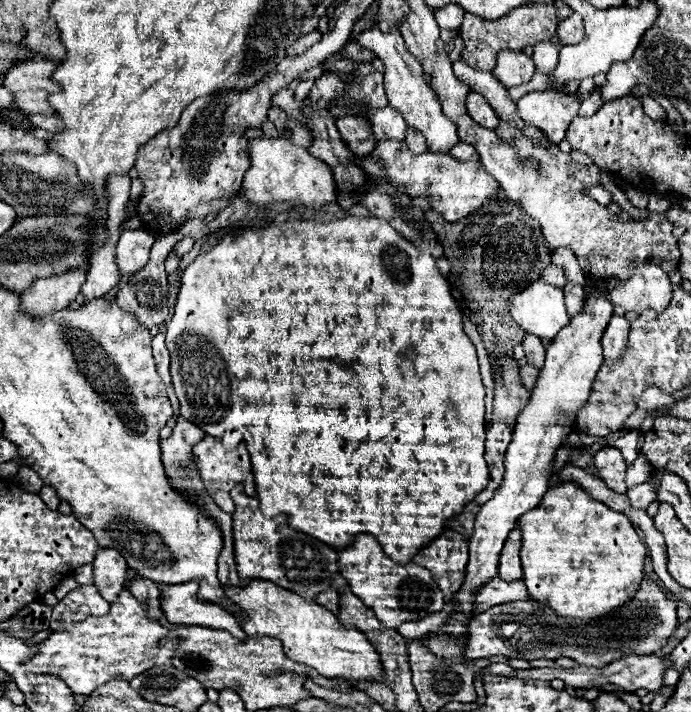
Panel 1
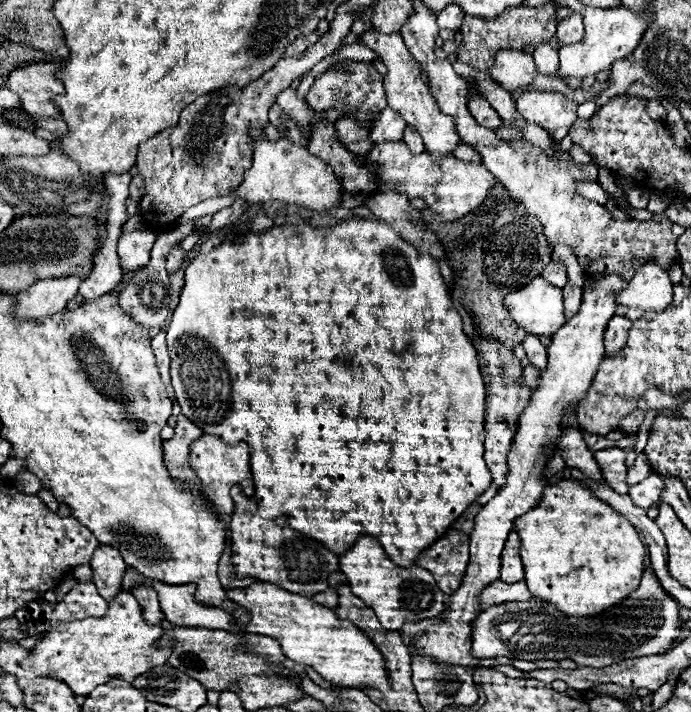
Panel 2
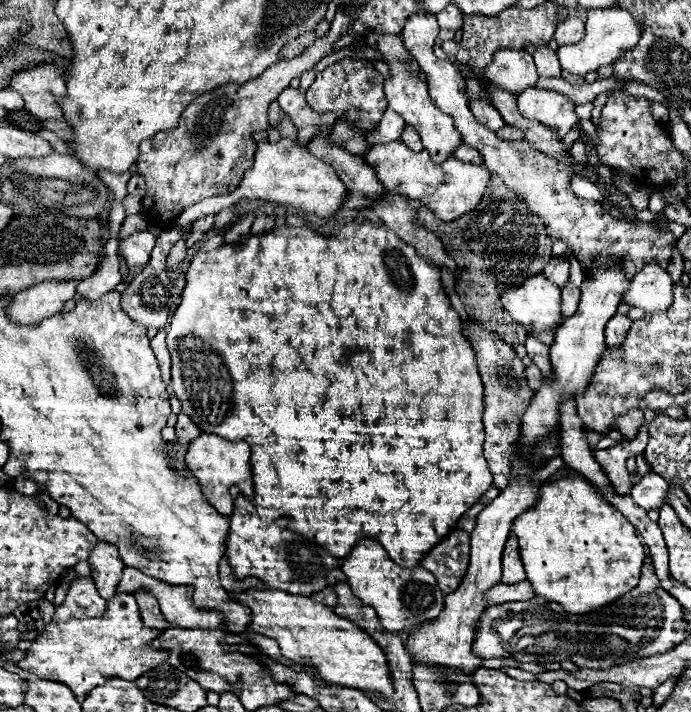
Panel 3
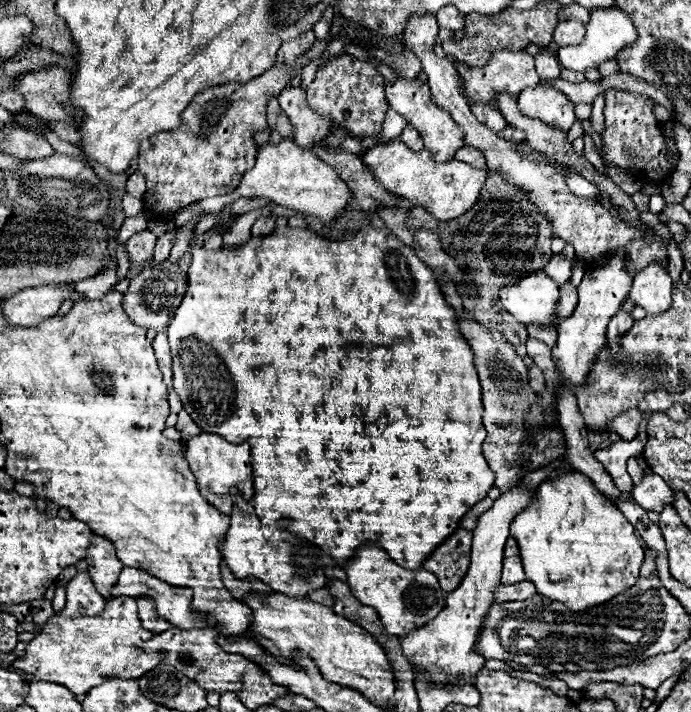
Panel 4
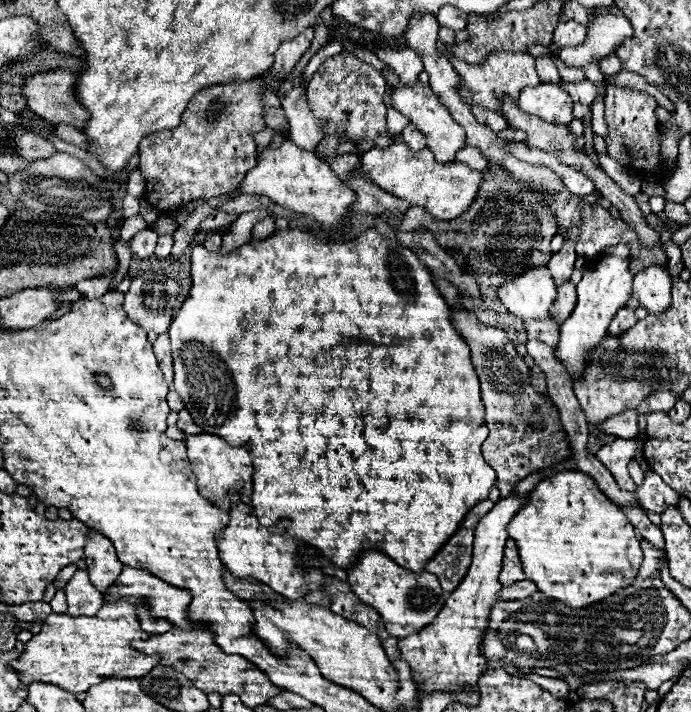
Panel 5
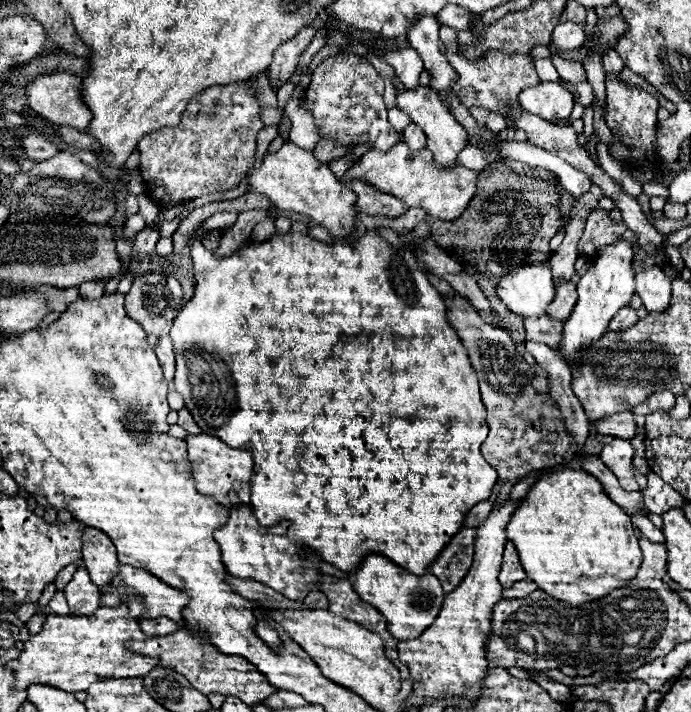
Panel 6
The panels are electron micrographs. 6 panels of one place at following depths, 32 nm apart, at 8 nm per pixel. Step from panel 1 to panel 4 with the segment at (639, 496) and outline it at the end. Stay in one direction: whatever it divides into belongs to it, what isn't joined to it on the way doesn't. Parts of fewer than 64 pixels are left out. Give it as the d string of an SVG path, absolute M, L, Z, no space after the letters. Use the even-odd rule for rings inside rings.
M654 472L644 474L642 482L636 484L632 490L634 502L640 504L644 510L654 510L654 512L662 512L662 508L672 502L672 496L674 494L670 486Z

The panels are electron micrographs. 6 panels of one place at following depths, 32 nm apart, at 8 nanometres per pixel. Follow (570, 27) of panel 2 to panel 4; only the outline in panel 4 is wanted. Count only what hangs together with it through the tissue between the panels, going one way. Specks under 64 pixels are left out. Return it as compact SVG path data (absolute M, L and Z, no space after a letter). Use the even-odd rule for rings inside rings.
M570 18L570 20L564 20L556 26L556 32L554 32L554 42L558 46L574 46L574 44L580 44L582 38L586 34L586 27L581 22Z

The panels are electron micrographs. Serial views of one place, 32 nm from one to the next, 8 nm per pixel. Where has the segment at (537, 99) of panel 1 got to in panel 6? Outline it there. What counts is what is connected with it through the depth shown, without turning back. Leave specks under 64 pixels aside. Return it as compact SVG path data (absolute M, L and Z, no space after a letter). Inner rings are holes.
M540 82L538 86L530 86L520 92L518 104L522 110L548 122L560 122L570 118L574 100L560 82Z

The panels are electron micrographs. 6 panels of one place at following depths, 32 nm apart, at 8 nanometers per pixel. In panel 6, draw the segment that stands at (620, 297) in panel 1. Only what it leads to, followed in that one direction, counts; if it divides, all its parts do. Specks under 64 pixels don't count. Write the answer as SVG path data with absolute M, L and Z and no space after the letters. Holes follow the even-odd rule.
M660 266L646 268L636 274L636 296L648 312L662 312L670 306L670 278Z

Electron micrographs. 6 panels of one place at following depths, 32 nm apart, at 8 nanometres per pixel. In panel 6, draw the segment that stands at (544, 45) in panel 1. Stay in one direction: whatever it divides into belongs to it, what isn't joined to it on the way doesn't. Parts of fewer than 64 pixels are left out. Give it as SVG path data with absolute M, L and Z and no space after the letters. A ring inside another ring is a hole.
M538 58L536 60L536 72L538 72L542 82L558 82L560 80L560 76L558 76L550 58Z

